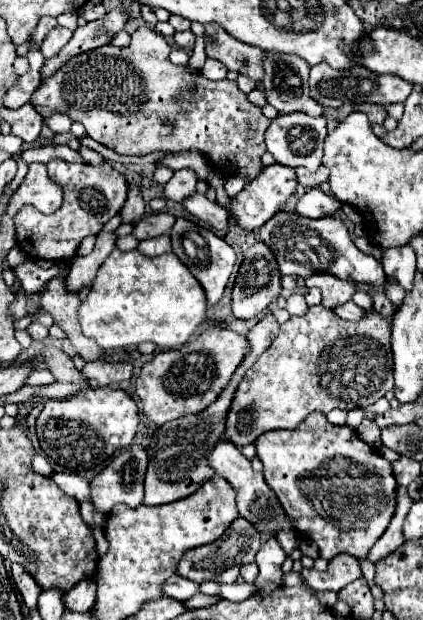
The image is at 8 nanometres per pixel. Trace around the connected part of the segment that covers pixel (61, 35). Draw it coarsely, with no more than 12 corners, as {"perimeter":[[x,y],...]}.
{"perimeter":[[55,26],[43,40],[45,58],[55,56],[73,30]]}

